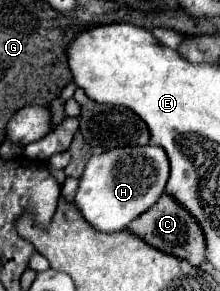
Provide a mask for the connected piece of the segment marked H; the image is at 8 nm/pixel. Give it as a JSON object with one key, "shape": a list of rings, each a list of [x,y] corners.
{"shape":[[[154,145],[108,149],[106,153],[94,155],[86,163],[78,183],[74,205],[88,225],[102,233],[116,233],[158,201],[158,197],[164,193],[166,181],[168,157],[164,149]]]}

